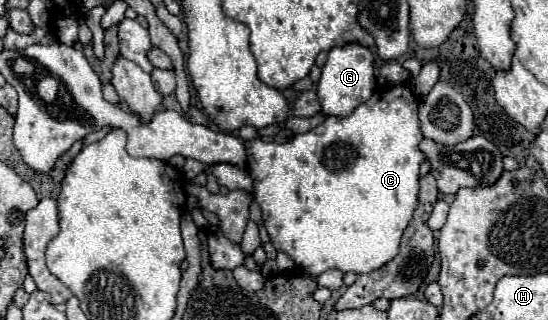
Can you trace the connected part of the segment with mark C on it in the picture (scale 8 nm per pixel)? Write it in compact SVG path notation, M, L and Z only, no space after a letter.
M401 84L377 90L351 116L329 116L323 124L305 134L295 134L285 144L263 142L261 138L245 142L247 170L255 184L255 200L261 206L271 244L291 256L297 270L311 276L333 268L343 274L367 274L397 256L401 236L417 206L419 166L425 160L417 148L423 138L417 106L417 96L407 84Z

